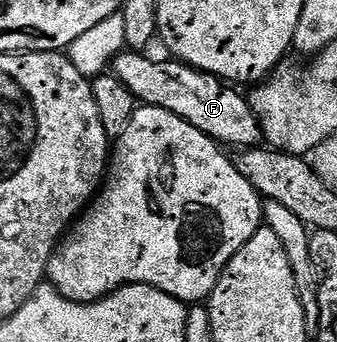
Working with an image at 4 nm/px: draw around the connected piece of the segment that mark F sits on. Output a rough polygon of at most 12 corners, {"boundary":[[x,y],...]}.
{"boundary":[[126,49],[111,73],[138,103],[214,143],[262,145],[236,85]]}

